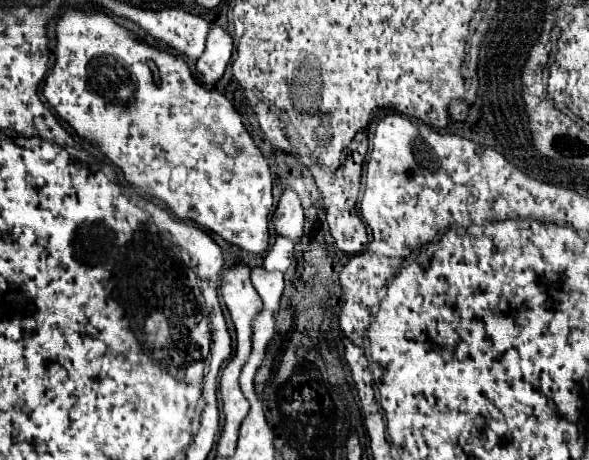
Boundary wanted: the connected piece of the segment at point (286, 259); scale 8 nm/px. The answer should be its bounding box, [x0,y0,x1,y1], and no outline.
[263,236,293,272]

